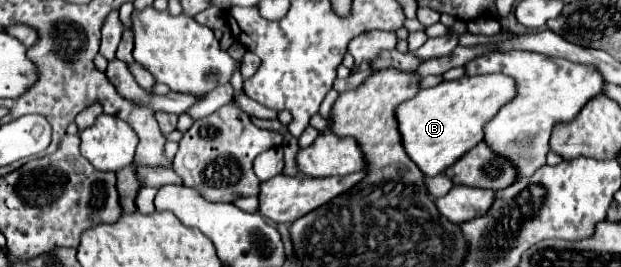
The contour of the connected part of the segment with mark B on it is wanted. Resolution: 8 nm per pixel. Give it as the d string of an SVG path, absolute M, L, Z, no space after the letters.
M475 75L455 81L441 81L431 89L421 89L413 99L397 107L399 131L407 155L425 175L439 175L469 149L483 141L483 127L491 121L501 105L507 105L517 95L513 79L507 75Z

